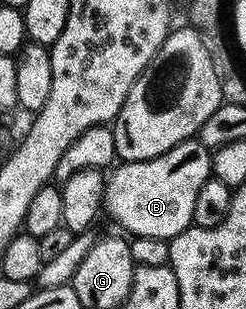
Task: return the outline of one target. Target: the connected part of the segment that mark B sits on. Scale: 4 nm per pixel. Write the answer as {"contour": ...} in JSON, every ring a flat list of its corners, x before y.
{"contour":[[193,137,150,161,121,162,112,173,107,176,104,188,106,215,108,211,118,226,129,231,129,236,162,237,171,241,175,235,193,226,198,189,212,178,212,151,203,147,199,138]]}

